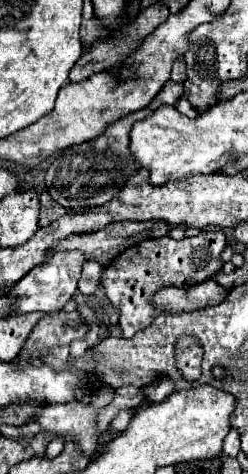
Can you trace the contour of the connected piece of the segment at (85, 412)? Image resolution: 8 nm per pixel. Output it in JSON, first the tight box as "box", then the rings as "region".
{"box":[35,388,113,456],"region":[[[103,388],[91,396],[89,404],[69,402],[69,404],[49,404],[37,410],[35,420],[43,430],[57,432],[63,438],[73,438],[89,456],[95,452],[97,434],[95,434],[95,416],[97,410],[107,406],[113,400],[113,390]]]}

